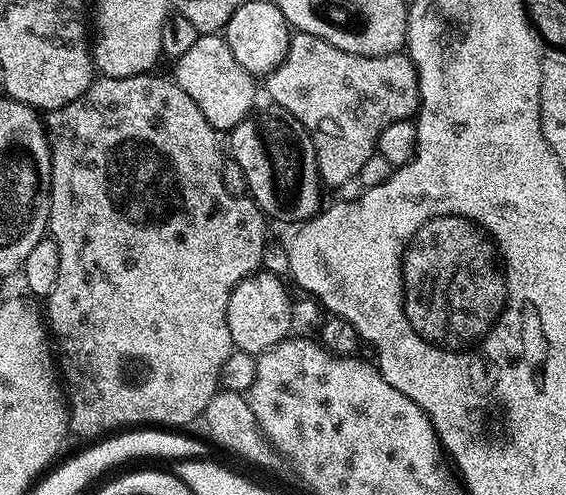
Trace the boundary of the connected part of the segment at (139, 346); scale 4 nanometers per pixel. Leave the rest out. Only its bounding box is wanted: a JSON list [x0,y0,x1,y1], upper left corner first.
[45,74,269,441]

